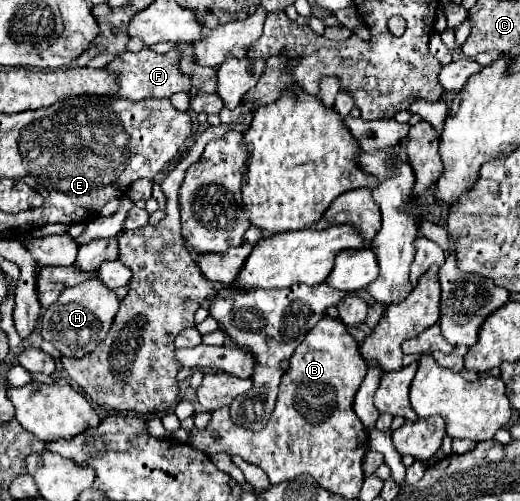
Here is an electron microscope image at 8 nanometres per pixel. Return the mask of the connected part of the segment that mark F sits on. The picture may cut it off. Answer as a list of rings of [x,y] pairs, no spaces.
[[[143,48],[137,54],[123,52],[115,56],[115,60],[107,68],[119,74],[117,78],[119,96],[137,102],[143,98],[169,98],[177,92],[191,92],[191,76],[181,70],[179,60],[181,60],[181,52],[177,48],[169,50],[167,54],[157,54],[149,48]]]

